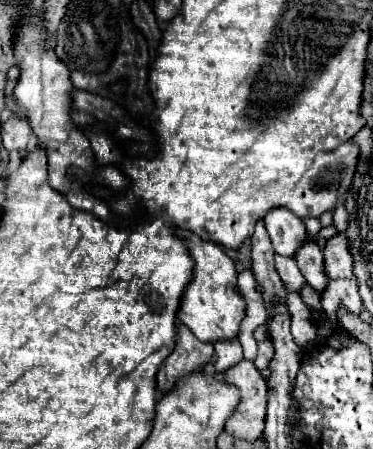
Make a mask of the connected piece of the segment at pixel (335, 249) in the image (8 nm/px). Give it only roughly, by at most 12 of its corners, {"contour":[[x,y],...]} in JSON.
{"contour":[[346,232],[326,242],[326,274],[354,278]]}

